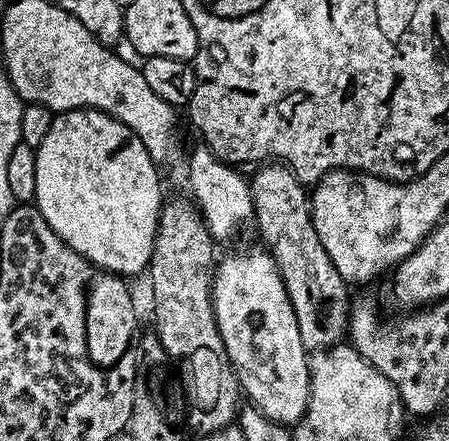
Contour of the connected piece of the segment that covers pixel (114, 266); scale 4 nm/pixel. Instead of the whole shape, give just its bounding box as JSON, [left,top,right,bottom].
[34,109,162,279]

